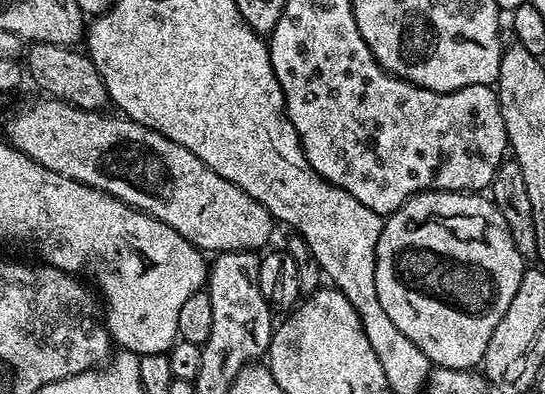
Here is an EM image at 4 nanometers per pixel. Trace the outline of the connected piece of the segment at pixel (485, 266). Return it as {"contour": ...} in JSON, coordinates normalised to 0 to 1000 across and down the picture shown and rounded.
{"contour":[[[772,485],[734,530],[706,548],[697,612],[690,622],[690,744],[697,754],[697,774],[705,774],[705,794],[712,794],[719,812],[719,825],[727,825],[727,835],[734,835],[749,865],[763,865],[763,876],[778,886],[796,931],[870,937],[883,924],[895,886],[895,865],[903,865],[903,845],[910,845],[910,825],[917,825],[917,805],[932,794],[932,774],[939,774],[939,754],[947,754],[947,734],[954,734],[954,703],[967,675],[967,660],[960,657],[954,632],[947,632],[947,612],[939,607],[939,591],[905,505],[884,490],[859,485]]]}

